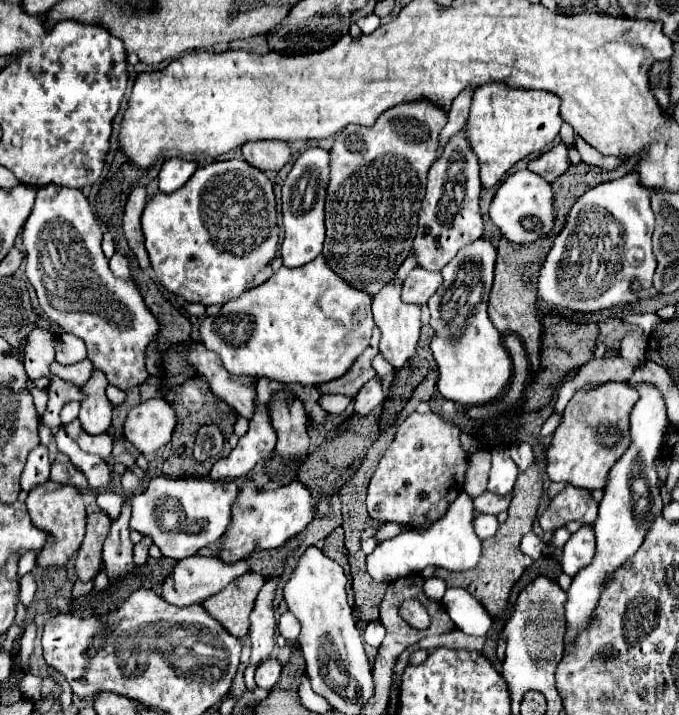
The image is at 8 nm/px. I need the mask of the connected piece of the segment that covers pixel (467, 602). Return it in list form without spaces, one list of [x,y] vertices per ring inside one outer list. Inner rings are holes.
[[[448,588],[442,604],[450,616],[450,620],[460,628],[464,634],[470,636],[486,636],[492,626],[492,618],[484,612],[484,606],[464,588]]]

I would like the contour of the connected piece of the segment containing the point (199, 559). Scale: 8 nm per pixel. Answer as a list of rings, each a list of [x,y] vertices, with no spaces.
[[[188,556],[180,562],[176,562],[174,570],[166,576],[164,584],[162,584],[162,596],[164,600],[168,600],[168,604],[172,606],[190,606],[190,604],[202,604],[206,598],[210,598],[212,594],[220,592],[224,586],[228,586],[232,580],[236,580],[238,576],[250,572],[250,562],[242,560],[234,566],[226,566],[220,564],[216,558],[204,558],[204,556]]]

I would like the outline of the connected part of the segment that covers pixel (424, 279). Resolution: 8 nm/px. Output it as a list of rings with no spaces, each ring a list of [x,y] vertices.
[[[414,268],[404,280],[402,300],[410,304],[426,304],[428,298],[440,288],[442,278],[436,272],[428,272],[424,268]]]

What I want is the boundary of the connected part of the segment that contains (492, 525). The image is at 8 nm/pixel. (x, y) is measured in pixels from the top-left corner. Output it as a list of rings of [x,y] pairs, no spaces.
[[[478,514],[474,520],[472,520],[472,526],[474,526],[474,532],[480,540],[486,540],[490,536],[496,534],[496,528],[498,528],[498,520],[494,516],[484,516],[484,514]]]

